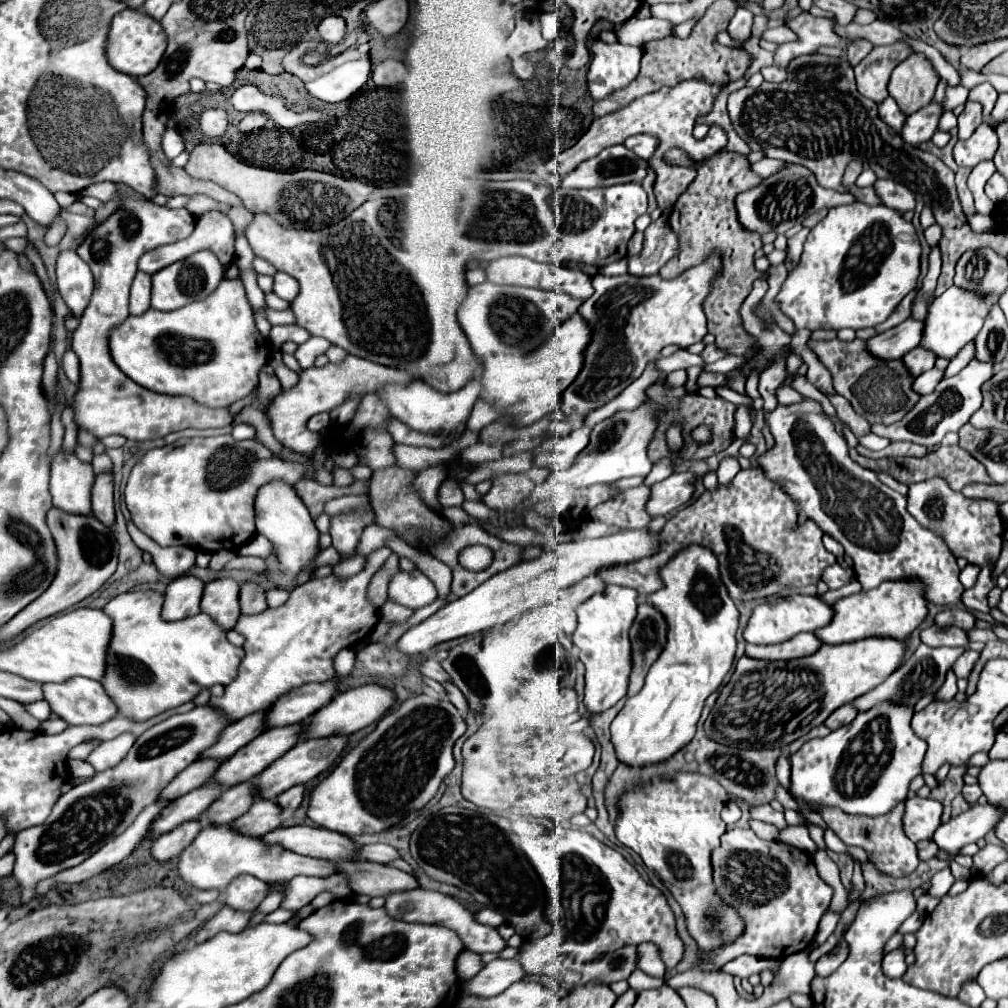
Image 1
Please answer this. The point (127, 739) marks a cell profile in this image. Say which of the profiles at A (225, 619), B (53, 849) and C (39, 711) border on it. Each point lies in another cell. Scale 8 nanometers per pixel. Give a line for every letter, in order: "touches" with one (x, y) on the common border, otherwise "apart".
A: apart
B: touches (120, 760)
C: apart

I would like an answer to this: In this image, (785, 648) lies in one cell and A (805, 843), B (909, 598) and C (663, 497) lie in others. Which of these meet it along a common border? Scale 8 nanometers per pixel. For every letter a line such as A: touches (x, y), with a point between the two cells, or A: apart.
A: apart
B: touches (816, 637)
C: apart

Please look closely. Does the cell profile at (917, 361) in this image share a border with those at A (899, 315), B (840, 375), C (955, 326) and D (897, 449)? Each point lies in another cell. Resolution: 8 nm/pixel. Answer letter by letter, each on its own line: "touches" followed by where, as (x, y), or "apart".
A: apart
B: touches (906, 368)
C: touches (928, 350)
D: apart

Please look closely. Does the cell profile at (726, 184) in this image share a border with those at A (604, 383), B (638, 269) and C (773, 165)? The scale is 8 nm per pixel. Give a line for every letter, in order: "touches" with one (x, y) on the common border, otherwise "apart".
A: touches (710, 282)
B: touches (677, 244)
C: touches (755, 172)

